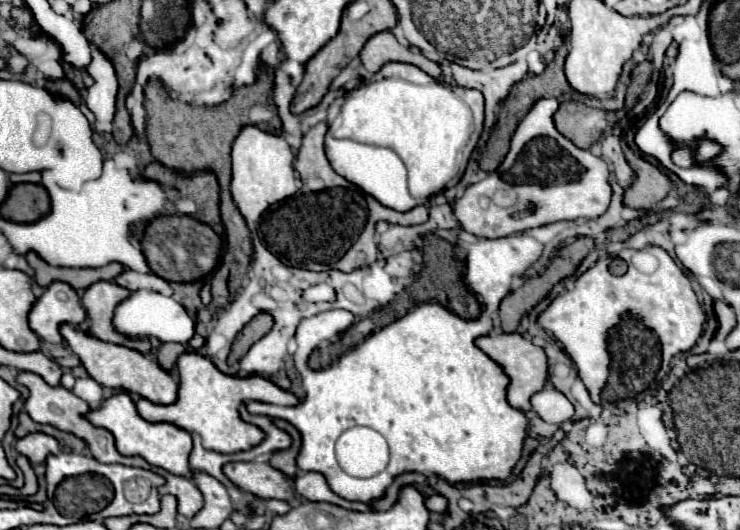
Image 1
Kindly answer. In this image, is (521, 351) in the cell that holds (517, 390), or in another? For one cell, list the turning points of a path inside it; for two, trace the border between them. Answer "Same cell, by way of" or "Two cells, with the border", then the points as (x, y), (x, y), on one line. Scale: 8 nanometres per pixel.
Same cell, by way of (522, 371)

